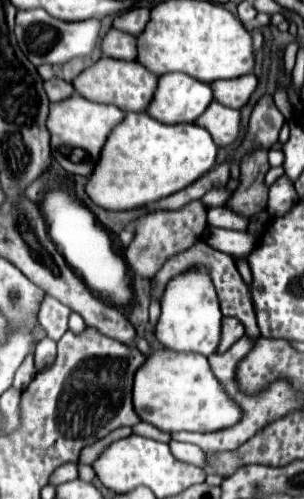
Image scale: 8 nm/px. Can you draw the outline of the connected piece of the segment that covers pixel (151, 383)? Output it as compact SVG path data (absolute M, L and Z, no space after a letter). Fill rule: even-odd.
M172 349L152 351L134 375L132 401L142 421L164 433L176 431L218 431L240 421L240 407L224 393L210 371L208 359L200 353L180 353Z

